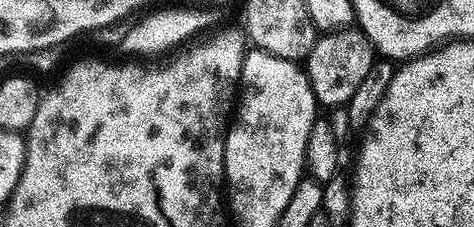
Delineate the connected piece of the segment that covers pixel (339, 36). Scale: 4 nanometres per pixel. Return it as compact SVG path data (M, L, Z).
M345 28L325 33L317 37L314 48L306 59L306 73L308 82L317 103L321 107L335 108L351 103L351 98L360 90L360 85L368 78L372 70L374 47L363 30L359 28Z

